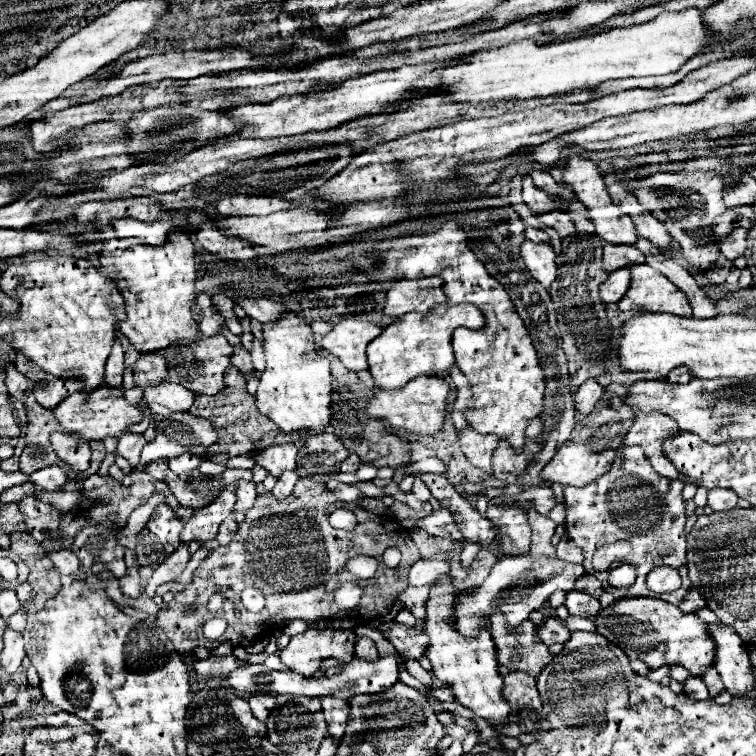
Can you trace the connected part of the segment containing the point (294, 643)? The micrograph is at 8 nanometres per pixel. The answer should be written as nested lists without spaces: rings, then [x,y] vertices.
[[[308,628],[290,638],[290,644],[280,652],[280,660],[302,676],[312,676],[320,662],[336,658],[346,664],[354,658],[356,634],[350,628]]]

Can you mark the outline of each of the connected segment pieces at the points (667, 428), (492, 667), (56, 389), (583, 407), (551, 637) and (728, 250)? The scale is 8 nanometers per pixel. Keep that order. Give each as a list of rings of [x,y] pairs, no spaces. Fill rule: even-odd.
[[[636,412],[636,418],[632,422],[632,428],[628,430],[628,436],[624,436],[624,446],[638,444],[648,454],[648,460],[652,468],[666,478],[680,478],[682,474],[672,466],[672,462],[662,452],[664,438],[678,434],[676,422],[672,422],[670,416],[664,416],[660,412]]]
[[[446,574],[436,584],[430,586],[430,598],[426,602],[426,634],[430,644],[426,648],[426,658],[432,664],[432,672],[440,682],[452,684],[456,700],[470,708],[476,716],[488,720],[488,724],[502,724],[510,712],[508,702],[502,698],[502,676],[498,674],[496,648],[490,636],[490,628],[484,628],[480,636],[464,636],[452,628],[452,608],[460,598],[452,576]]]
[[[46,378],[40,384],[34,386],[34,396],[38,400],[38,404],[42,404],[44,408],[54,408],[56,404],[60,404],[66,396],[70,396],[72,392],[80,390],[82,382],[72,378],[72,380],[60,380],[60,378]]]
[[[586,380],[582,386],[578,386],[578,390],[574,394],[576,412],[590,414],[592,408],[596,406],[596,402],[602,398],[602,394],[604,394],[604,388],[596,380]]]
[[[546,618],[544,626],[538,628],[538,634],[540,634],[540,640],[546,644],[546,646],[552,646],[552,644],[566,644],[568,638],[570,638],[570,630],[556,618]]]
[[[736,228],[736,230],[734,230],[732,234],[728,234],[728,236],[722,240],[722,244],[720,244],[720,250],[724,252],[724,256],[726,256],[728,260],[734,260],[736,256],[744,254],[746,248],[748,248],[748,244],[746,244],[746,230],[744,230],[744,228]]]

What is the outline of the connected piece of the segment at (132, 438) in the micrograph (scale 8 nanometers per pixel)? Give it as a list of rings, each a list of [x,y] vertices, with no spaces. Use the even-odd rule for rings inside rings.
[[[126,432],[126,434],[122,434],[118,438],[118,450],[116,452],[120,456],[124,456],[130,462],[132,468],[136,468],[138,462],[140,462],[140,452],[142,452],[144,444],[146,444],[146,440],[144,440],[142,434],[130,434],[130,432]]]

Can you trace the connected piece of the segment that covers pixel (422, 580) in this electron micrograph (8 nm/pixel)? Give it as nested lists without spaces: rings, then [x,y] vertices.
[[[420,558],[416,564],[412,564],[412,568],[408,572],[408,584],[426,586],[426,584],[432,584],[438,576],[442,576],[446,572],[448,572],[448,562]]]

